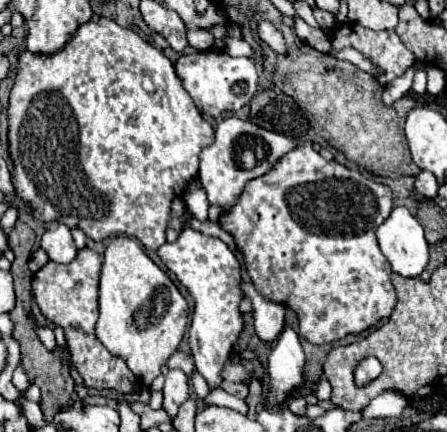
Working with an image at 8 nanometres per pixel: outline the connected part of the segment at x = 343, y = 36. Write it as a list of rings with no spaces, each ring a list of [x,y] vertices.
[[[340,24],[340,28],[336,26],[334,32],[330,34],[330,44],[334,50],[342,50],[342,48],[350,48],[350,46],[360,50],[376,68],[382,68],[382,74],[374,74],[374,80],[378,80],[382,86],[390,84],[396,76],[404,74],[404,70],[416,62],[414,54],[400,42],[400,38],[394,34],[394,30],[374,32],[360,24]]]

